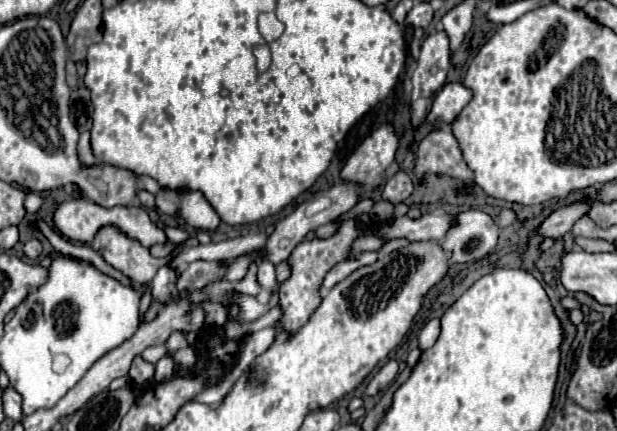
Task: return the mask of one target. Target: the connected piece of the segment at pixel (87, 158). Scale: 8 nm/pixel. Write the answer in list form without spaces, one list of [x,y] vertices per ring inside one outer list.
[[[83,132],[83,134],[81,134],[79,144],[77,144],[77,154],[79,154],[81,166],[91,168],[91,166],[97,164],[97,158],[93,156],[93,152],[91,152],[91,144],[89,144],[89,132]]]

